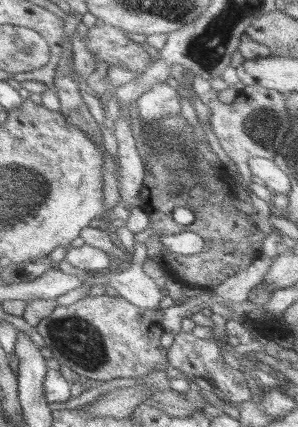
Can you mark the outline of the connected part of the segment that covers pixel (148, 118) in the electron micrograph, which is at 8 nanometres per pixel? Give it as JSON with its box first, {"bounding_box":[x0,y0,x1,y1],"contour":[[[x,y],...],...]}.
{"bounding_box":[136,82,180,124],"contour":[[[165,82],[154,83],[149,90],[139,94],[136,99],[140,123],[154,124],[165,116],[180,113],[180,94]]]}

